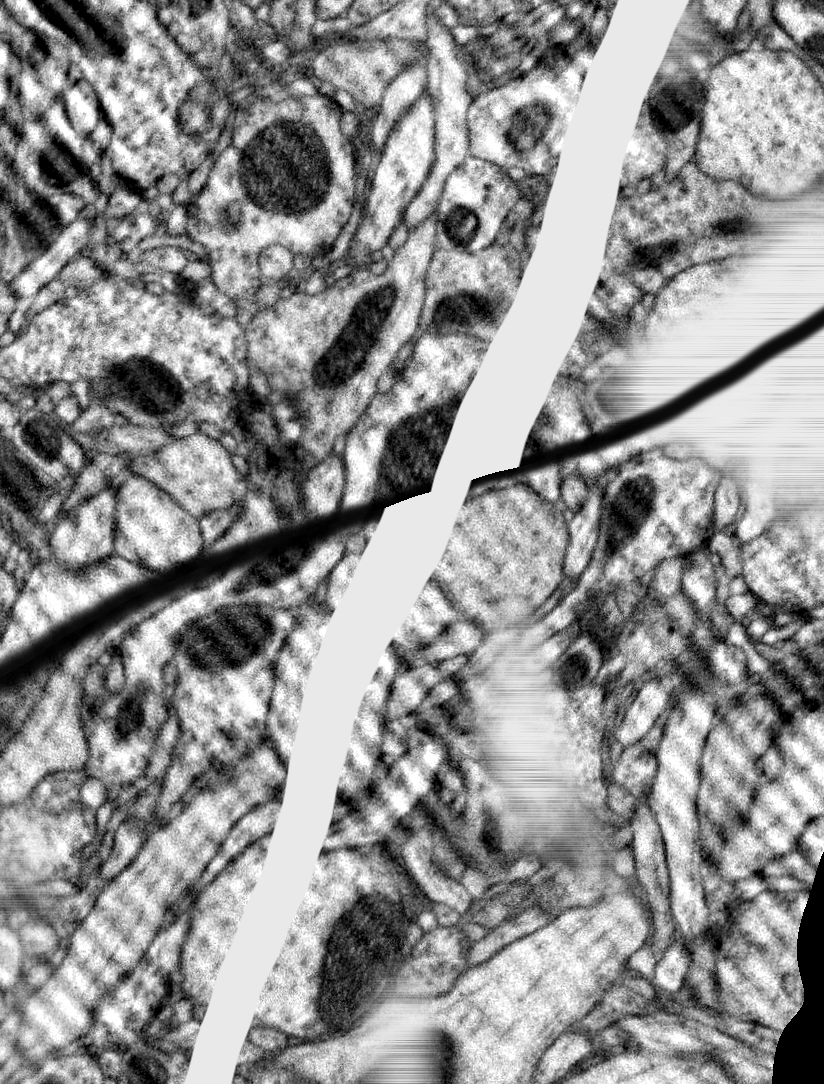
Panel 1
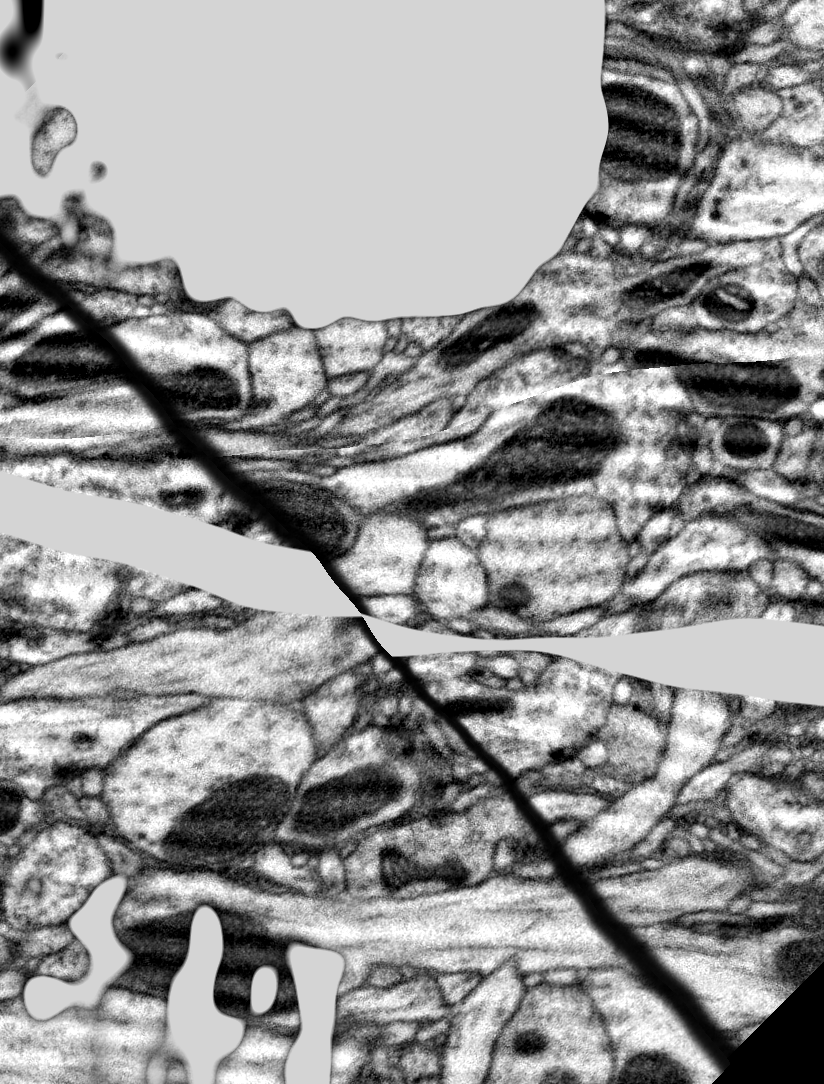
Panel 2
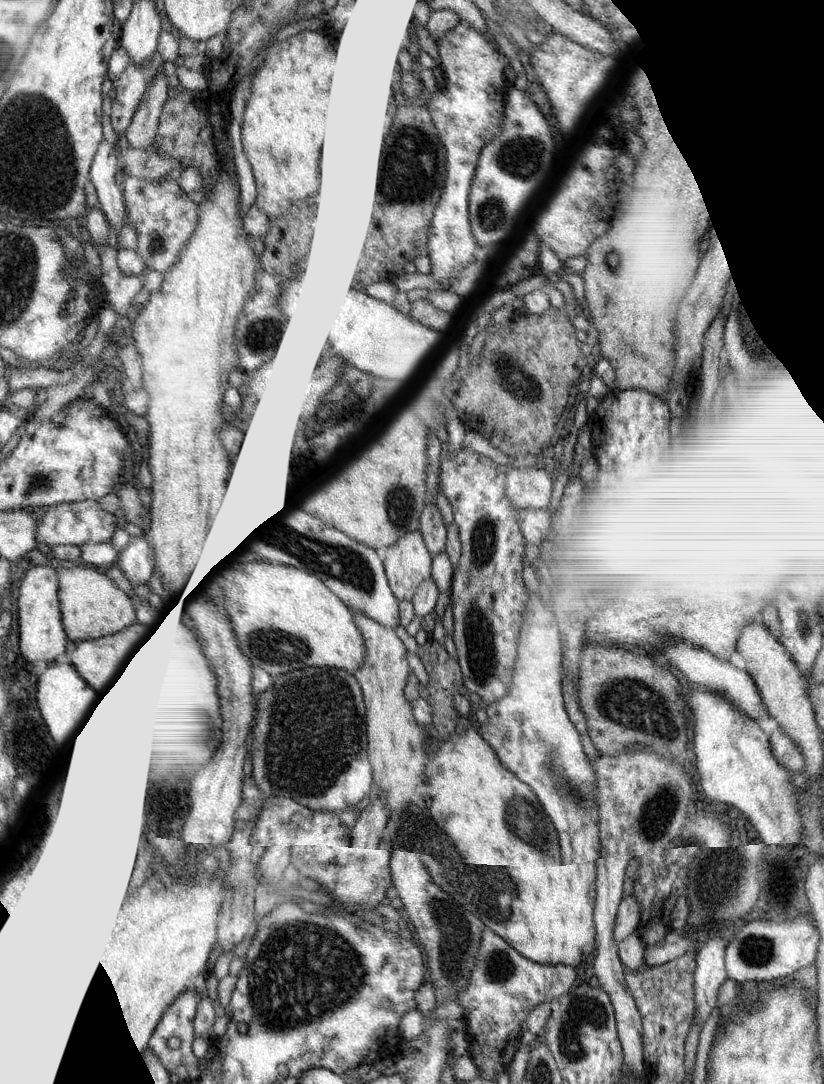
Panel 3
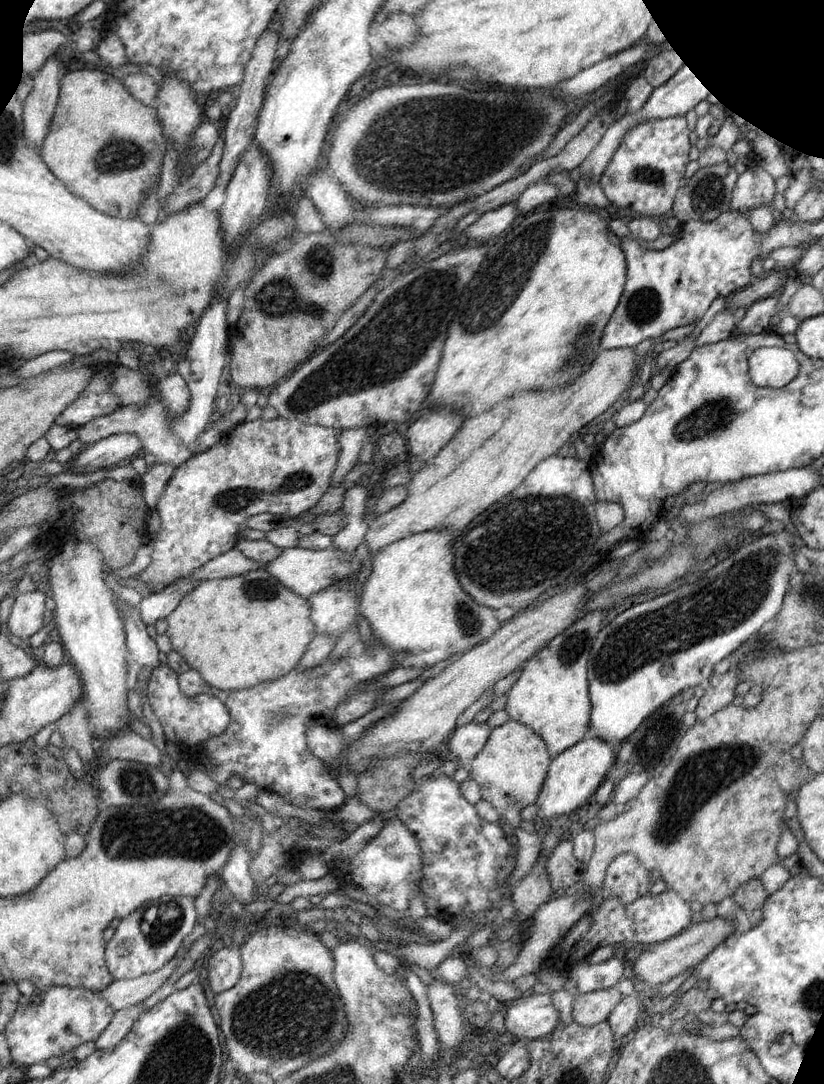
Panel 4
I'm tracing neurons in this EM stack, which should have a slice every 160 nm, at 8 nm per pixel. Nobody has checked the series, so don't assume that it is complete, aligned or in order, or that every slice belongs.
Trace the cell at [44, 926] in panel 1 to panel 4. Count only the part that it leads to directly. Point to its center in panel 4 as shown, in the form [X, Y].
[805, 303]

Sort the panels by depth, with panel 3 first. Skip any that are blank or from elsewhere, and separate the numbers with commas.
3, 4, 2, 1

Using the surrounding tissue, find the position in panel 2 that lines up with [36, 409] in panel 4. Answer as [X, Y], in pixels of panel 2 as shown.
[686, 875]

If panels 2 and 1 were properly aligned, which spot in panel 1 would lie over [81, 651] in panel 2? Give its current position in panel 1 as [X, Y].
[102, 889]

